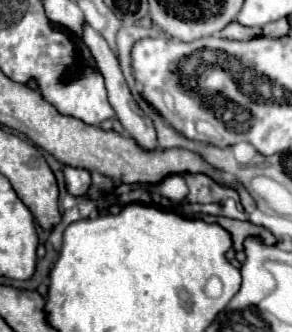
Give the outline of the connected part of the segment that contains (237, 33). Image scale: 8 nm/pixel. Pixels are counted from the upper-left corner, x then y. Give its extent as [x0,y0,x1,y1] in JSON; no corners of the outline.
[221,22,261,40]

